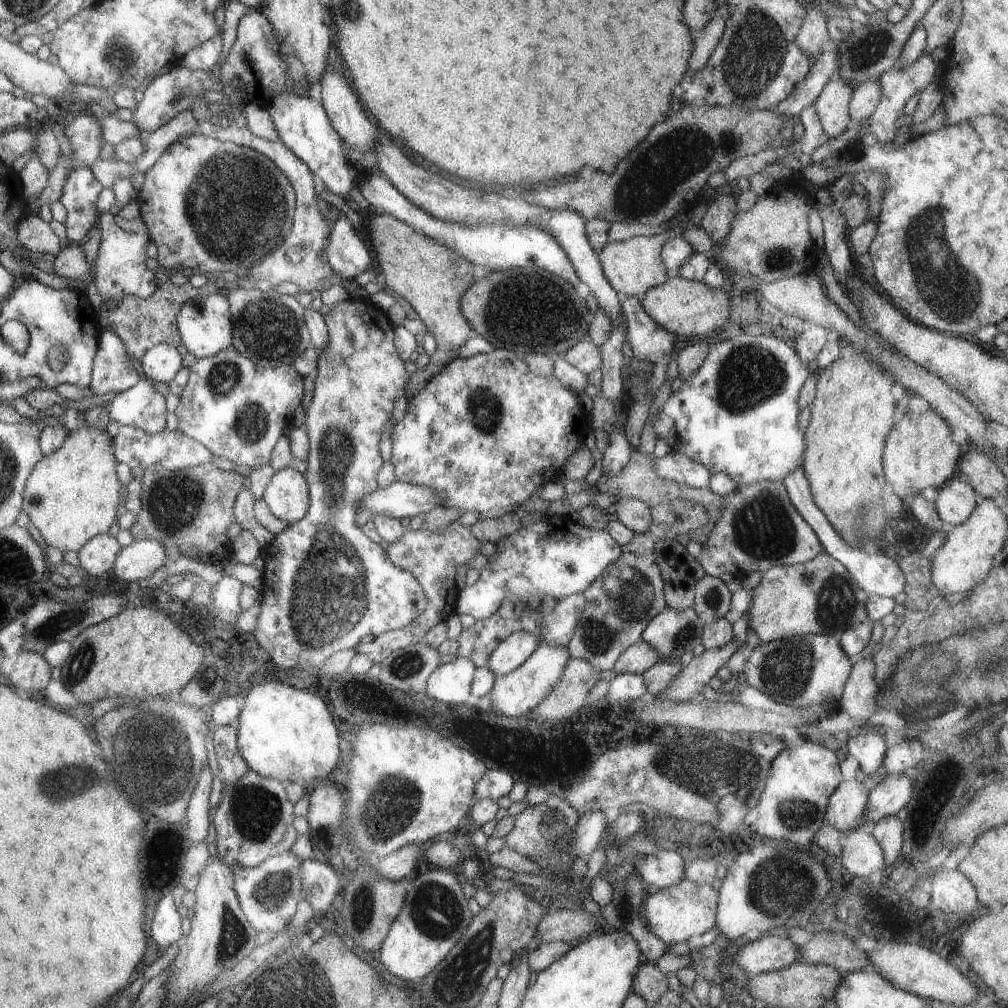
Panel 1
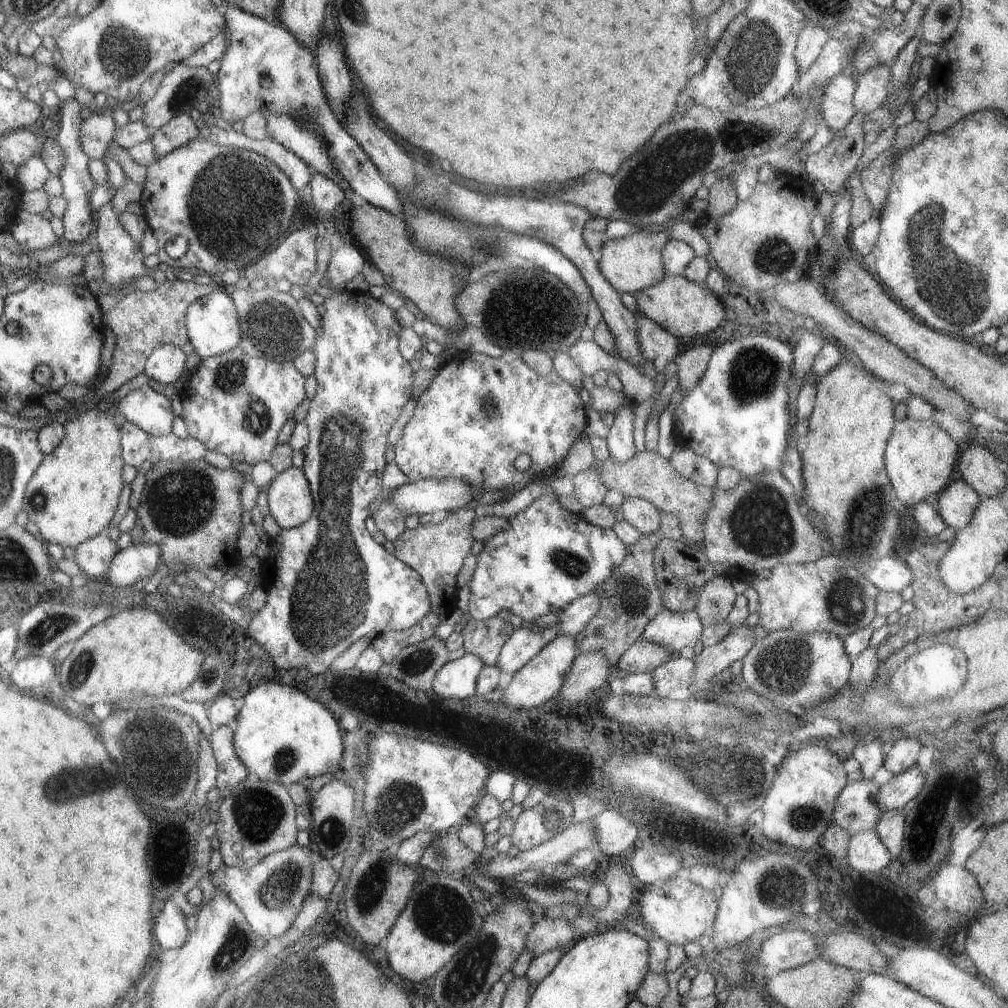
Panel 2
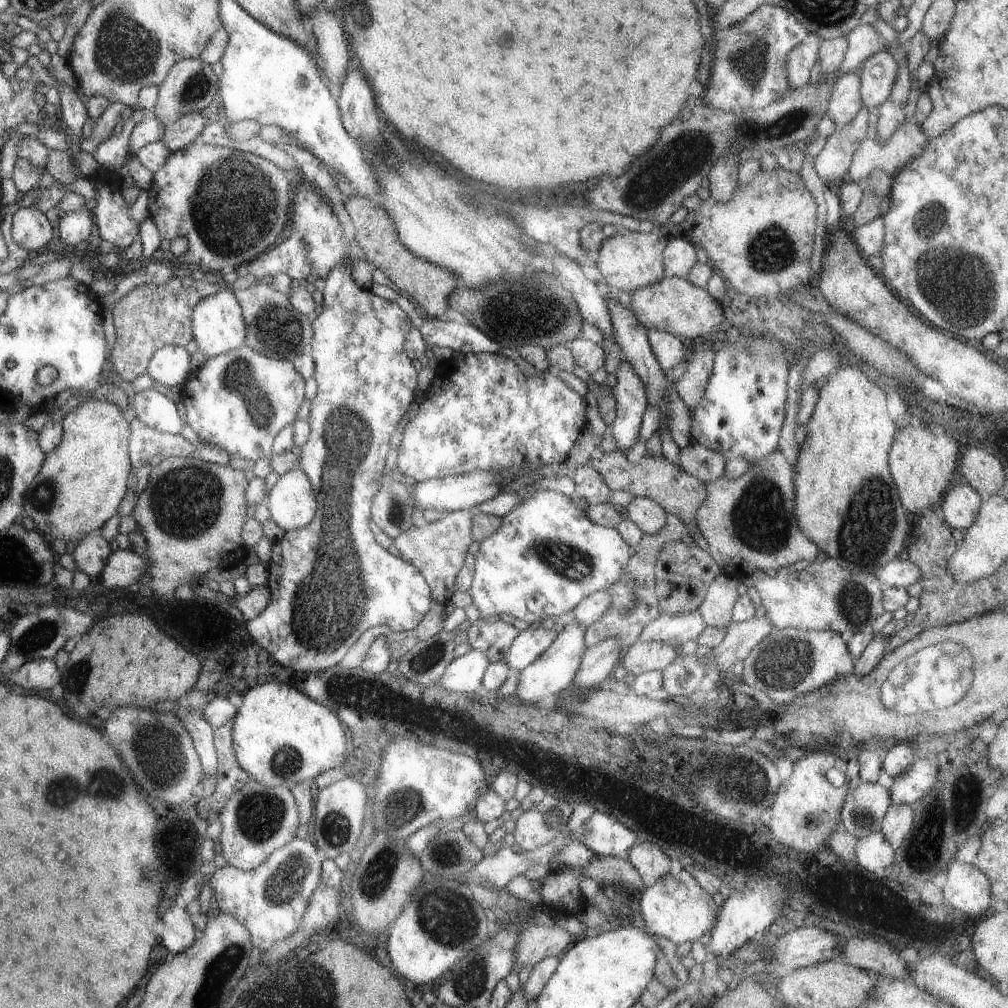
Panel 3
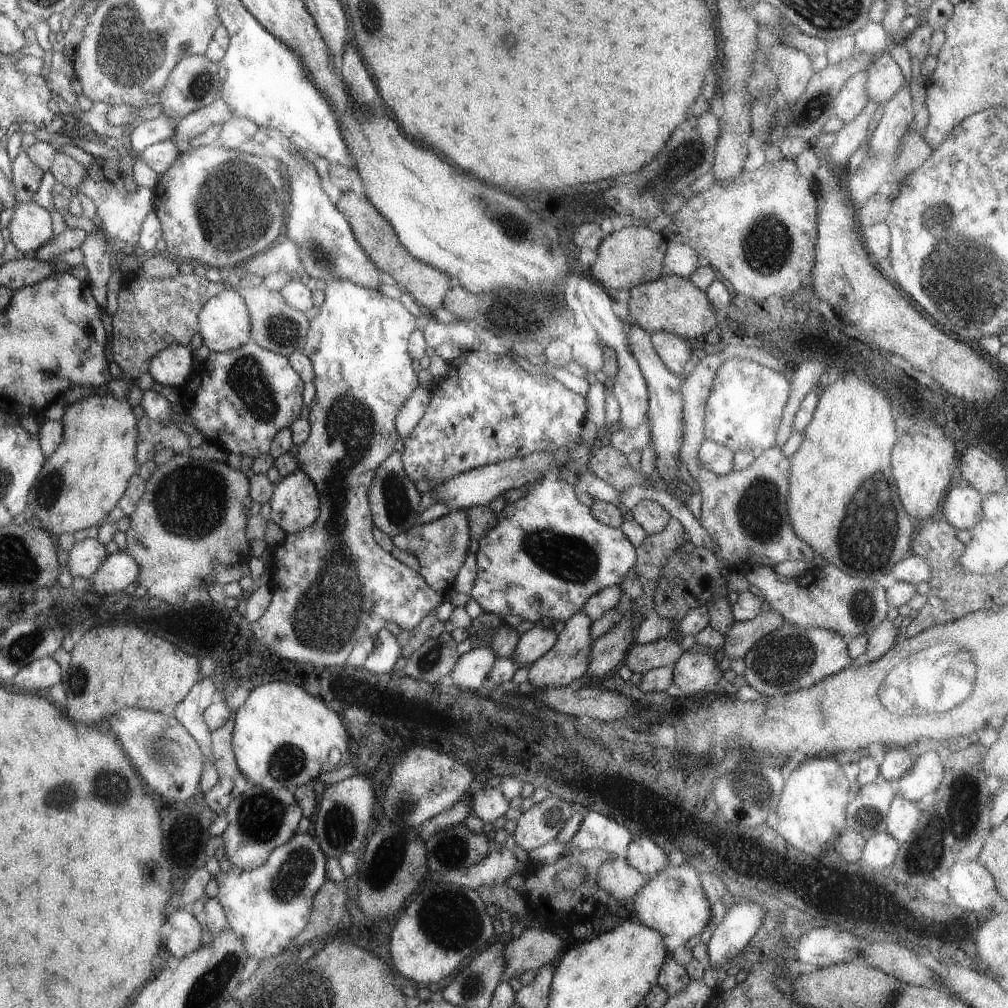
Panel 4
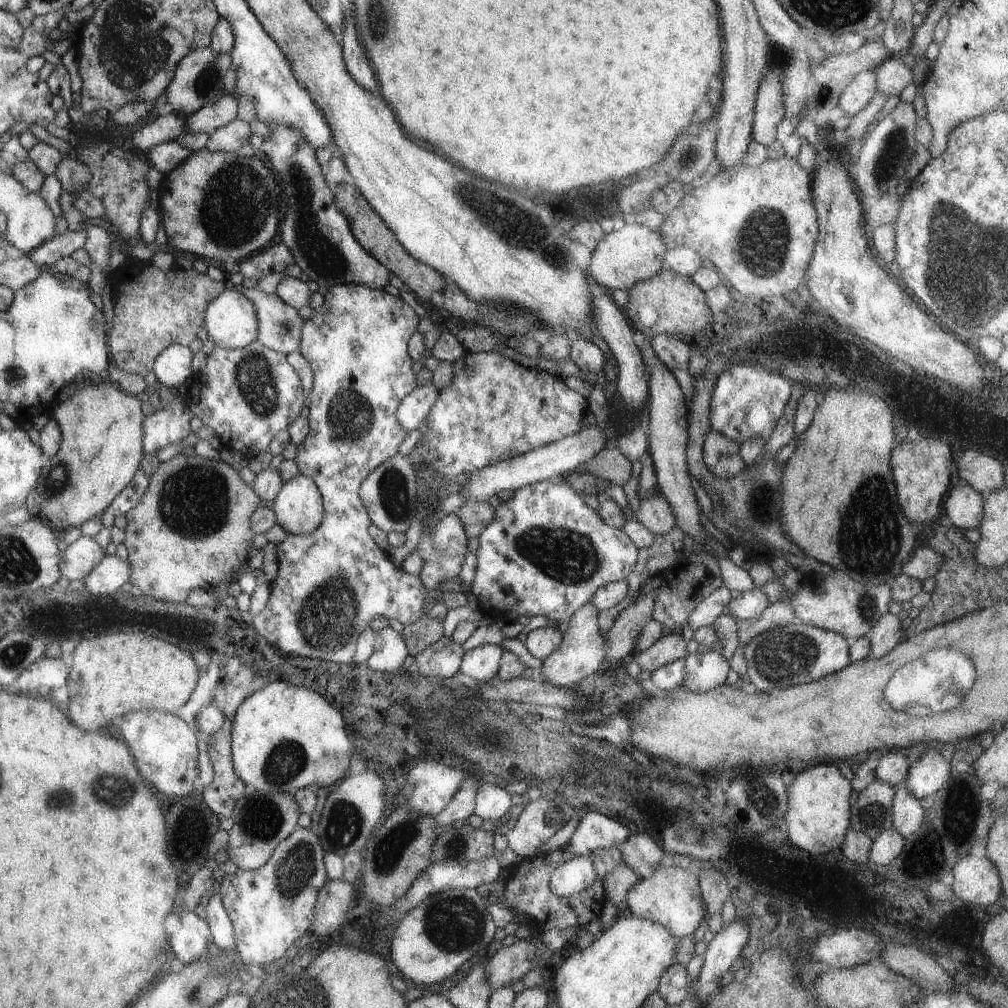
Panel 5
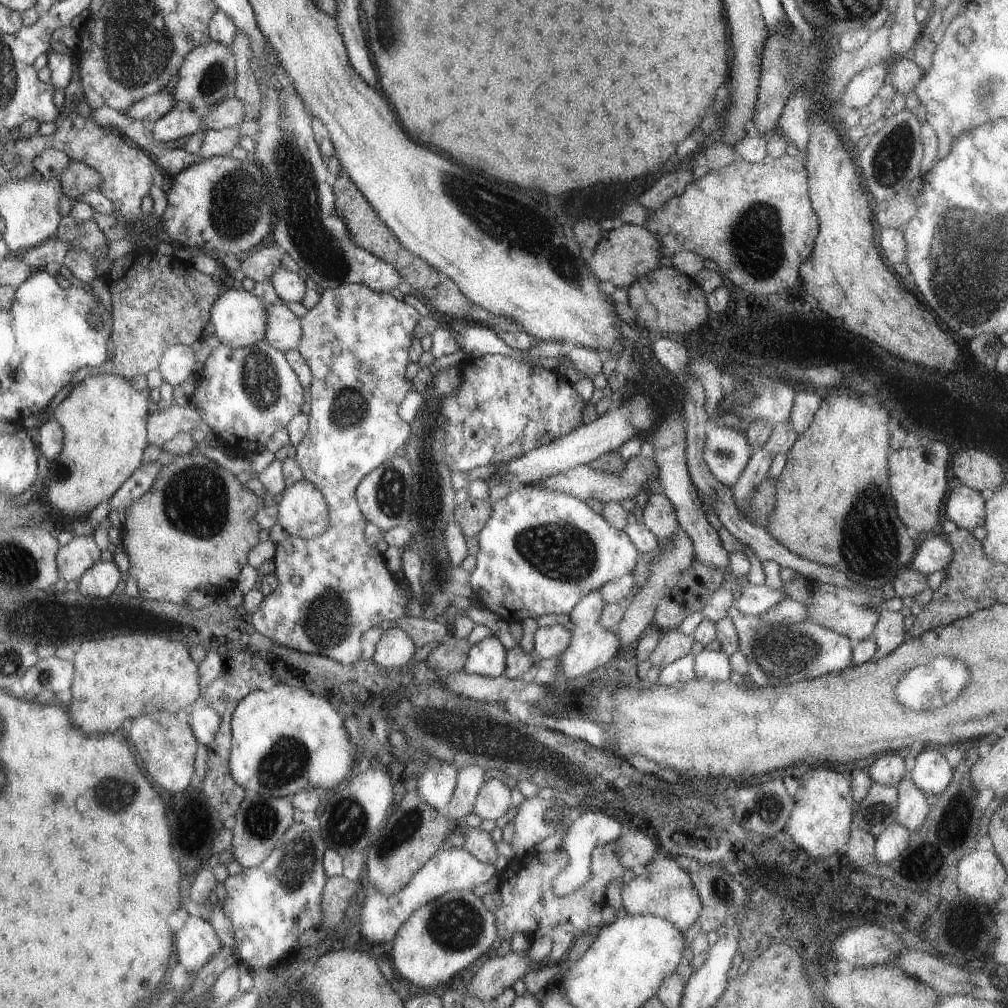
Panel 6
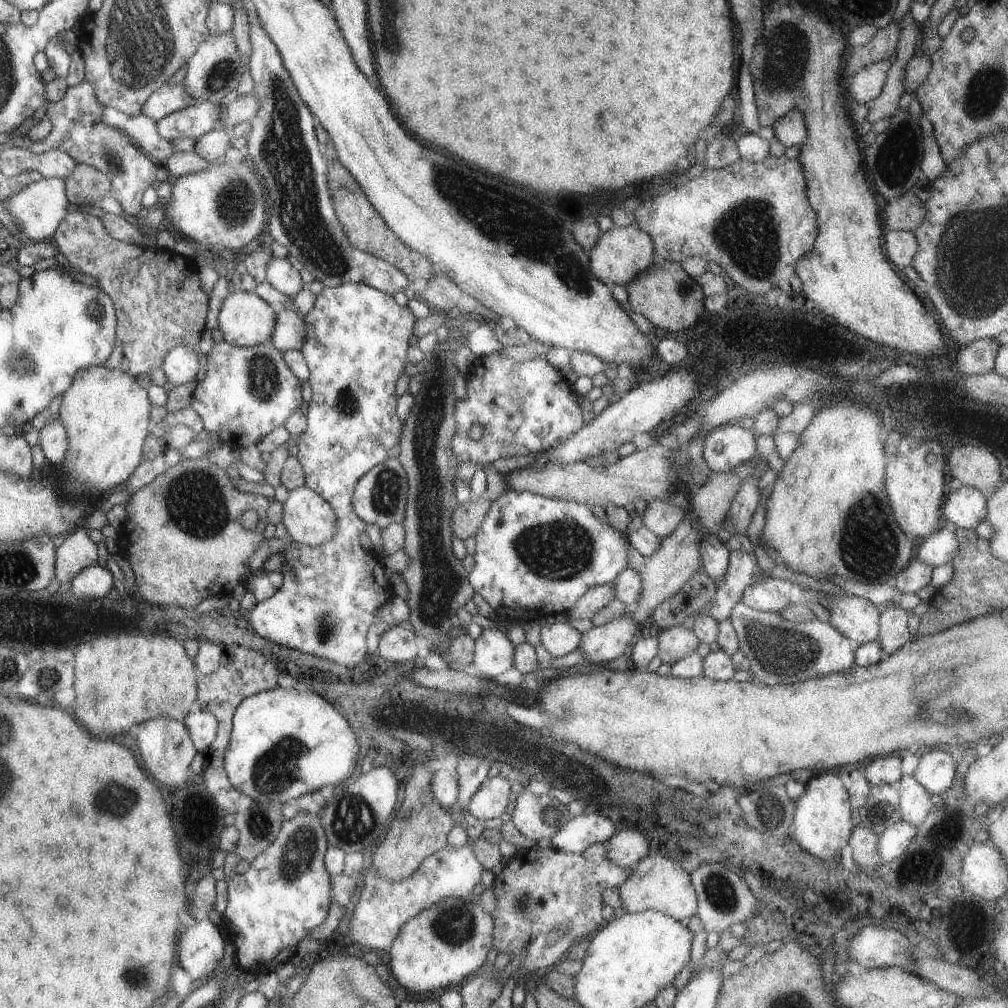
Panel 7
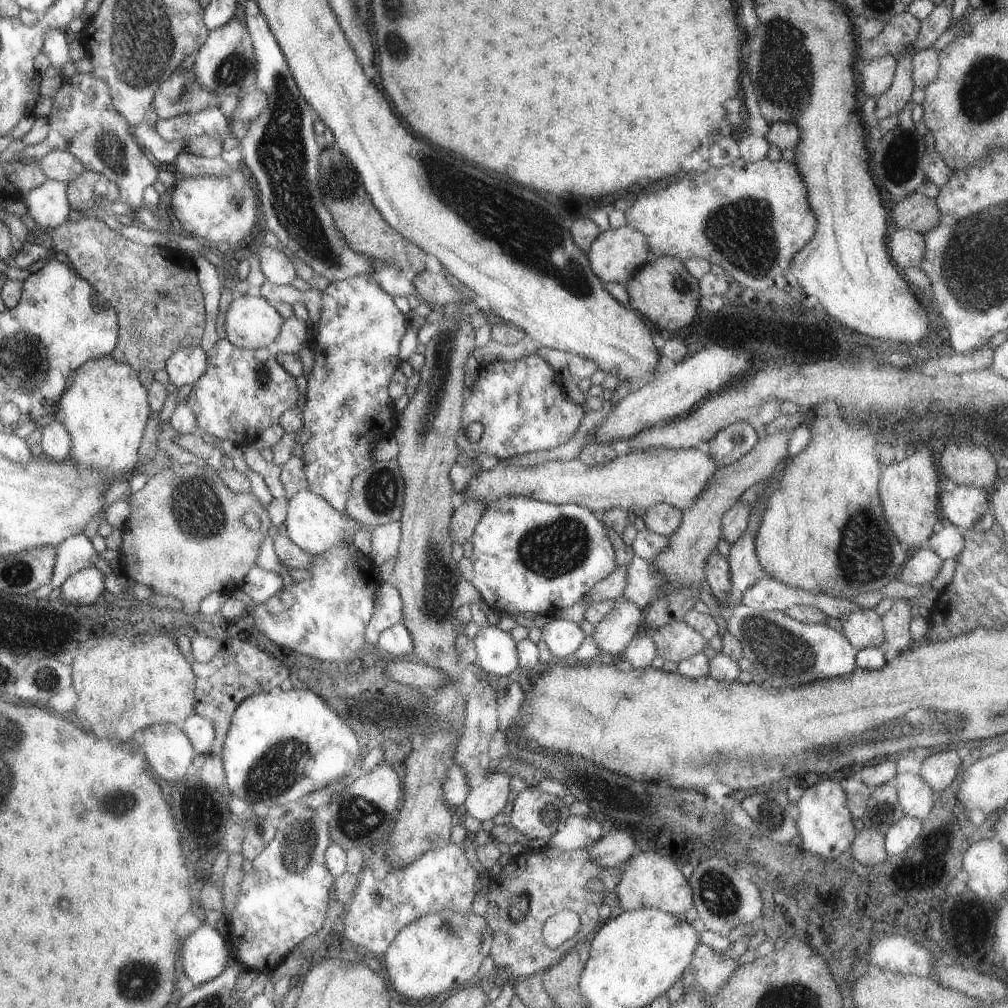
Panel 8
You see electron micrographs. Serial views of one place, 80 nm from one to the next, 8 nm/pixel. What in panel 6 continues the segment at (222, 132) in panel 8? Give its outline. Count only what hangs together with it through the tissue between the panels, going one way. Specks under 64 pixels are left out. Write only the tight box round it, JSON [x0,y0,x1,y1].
[151,106,203,143]

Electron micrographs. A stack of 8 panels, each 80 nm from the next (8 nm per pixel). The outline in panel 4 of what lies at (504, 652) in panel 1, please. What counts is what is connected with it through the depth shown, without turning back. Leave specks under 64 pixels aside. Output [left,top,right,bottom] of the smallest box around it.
[511,624,557,667]

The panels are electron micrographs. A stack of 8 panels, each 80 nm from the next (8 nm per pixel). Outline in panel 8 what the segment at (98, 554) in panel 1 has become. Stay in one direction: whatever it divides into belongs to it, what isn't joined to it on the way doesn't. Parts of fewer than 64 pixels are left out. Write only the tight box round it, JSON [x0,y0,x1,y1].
[48,532,97,589]

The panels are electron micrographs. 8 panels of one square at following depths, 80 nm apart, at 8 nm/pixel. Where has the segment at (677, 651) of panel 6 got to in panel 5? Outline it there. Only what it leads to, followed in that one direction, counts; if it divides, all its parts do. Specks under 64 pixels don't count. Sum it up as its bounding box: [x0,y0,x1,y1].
[628,635,688,672]

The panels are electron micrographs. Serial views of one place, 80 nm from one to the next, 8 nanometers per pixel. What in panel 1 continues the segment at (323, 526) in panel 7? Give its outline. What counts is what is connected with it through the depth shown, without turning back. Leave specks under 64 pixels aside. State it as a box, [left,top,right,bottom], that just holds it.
[260,465,309,525]

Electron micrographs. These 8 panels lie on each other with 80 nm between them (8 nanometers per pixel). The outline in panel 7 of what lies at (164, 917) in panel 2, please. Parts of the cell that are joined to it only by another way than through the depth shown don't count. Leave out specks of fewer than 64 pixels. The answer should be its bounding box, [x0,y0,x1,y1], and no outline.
[175,919,226,982]

